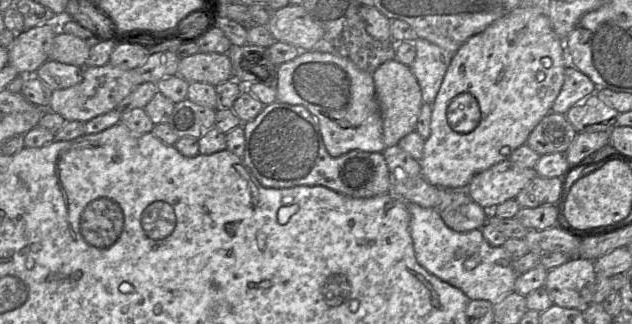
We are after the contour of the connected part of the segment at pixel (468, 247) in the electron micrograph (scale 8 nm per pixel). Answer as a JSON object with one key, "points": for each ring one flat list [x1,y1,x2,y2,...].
{"points":[[414,203,407,204,410,213,410,234,417,262,439,279,460,289,470,300,487,300,495,304,507,294,515,291,519,276,514,269,514,259,503,246,492,246,483,237,480,229,456,232,450,229,436,208,424,208]]}

